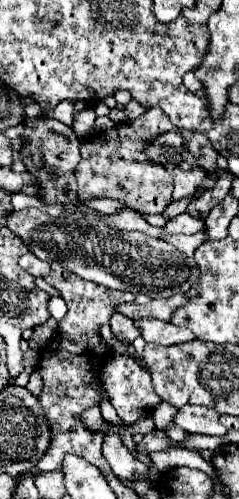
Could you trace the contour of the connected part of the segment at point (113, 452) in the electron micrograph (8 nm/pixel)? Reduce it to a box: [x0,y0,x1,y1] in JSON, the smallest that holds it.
[103,430,147,482]

